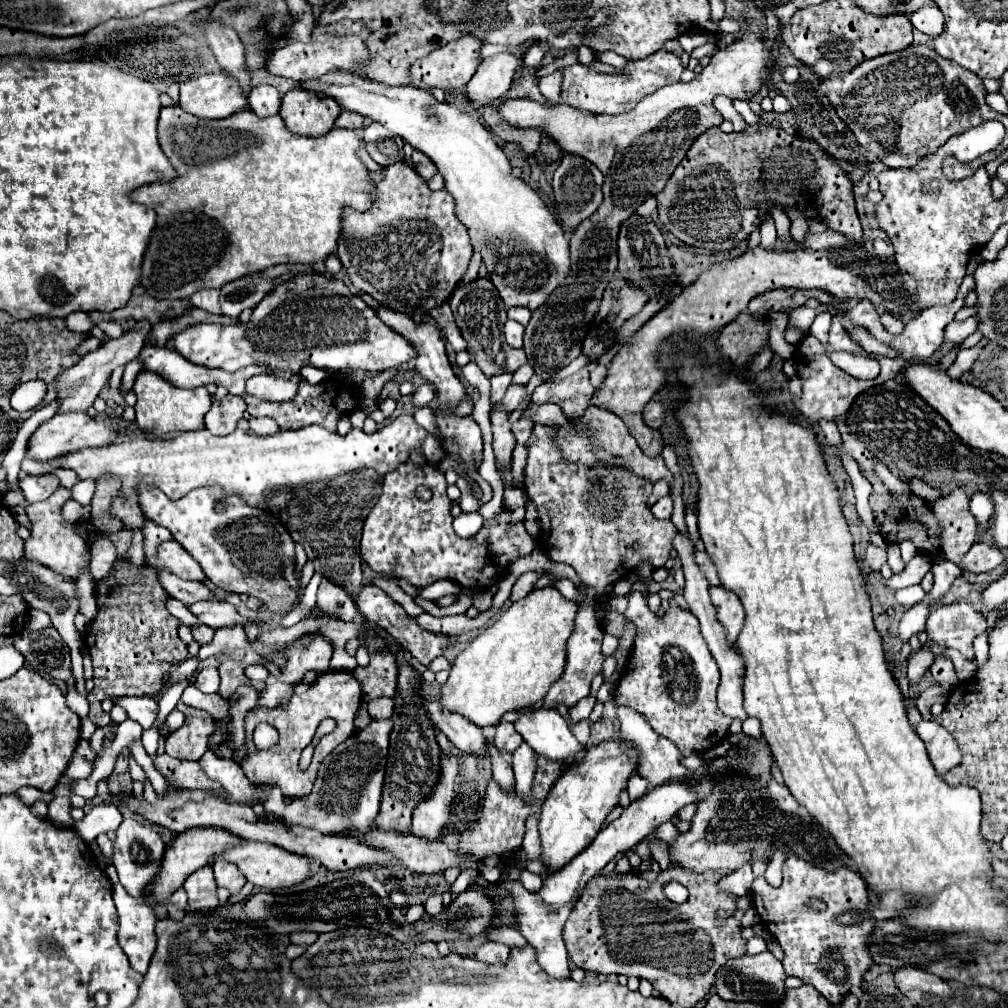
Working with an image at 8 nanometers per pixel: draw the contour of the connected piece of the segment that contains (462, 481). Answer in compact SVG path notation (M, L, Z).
M462 476L462 478L458 478L458 482L456 482L456 486L462 490L462 496L460 496L458 504L462 506L462 512L476 512L476 510L480 508L480 500L474 498L472 488L470 488L470 484L466 482L466 478L468 478L468 476Z

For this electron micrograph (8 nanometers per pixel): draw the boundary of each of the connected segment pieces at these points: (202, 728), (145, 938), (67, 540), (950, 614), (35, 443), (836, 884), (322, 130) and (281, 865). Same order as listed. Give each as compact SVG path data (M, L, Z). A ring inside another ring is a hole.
M182 702L178 708L186 714L186 720L182 728L166 738L166 754L178 760L200 760L208 750L208 738L216 730L216 720L208 712L184 706Z
M120 882L114 886L114 902L120 916L118 944L130 958L130 966L136 972L146 974L150 958L156 950L156 916L152 906L128 896Z
M58 488L48 502L38 502L38 506L28 506L26 508L26 516L32 524L30 528L30 538L24 540L24 554L28 560L36 560L56 572L60 572L62 576L68 578L76 578L80 576L82 570L88 568L88 544L82 536L78 536L78 532L74 532L74 526L66 520L62 520L62 506L66 504L66 500L70 500L70 490L66 488Z
M968 600L942 606L926 622L928 640L944 648L954 648L966 658L974 658L972 640L986 630L986 618Z
M72 412L72 414L56 414L54 418L42 422L36 432L28 440L28 450L34 460L38 462L50 462L60 456L78 452L82 448L96 448L96 446L108 446L116 440L114 422L110 418L90 418L84 412Z
M788 856L784 862L782 884L772 888L764 878L756 878L752 886L752 902L762 918L762 924L784 948L784 970L788 976L796 976L804 984L812 984L830 1004L840 1002L844 994L862 984L866 970L872 966L872 958L868 956L868 948L864 948L864 944L868 932L872 932L876 924L872 920L864 920L862 924L842 926L837 921L840 912L864 908L868 902L864 880L850 868L828 872L796 856ZM810 900L824 900L828 908L825 911L808 908L806 904ZM832 952L836 952L836 960L842 960L842 964L848 968L848 976L844 976L844 980L832 980L832 972L824 968L824 960L828 960Z
M304 88L290 90L280 108L280 116L288 130L302 136L324 136L332 130L342 108L332 96L316 94Z
M242 842L240 846L232 846L230 850L226 850L224 854L216 856L216 858L224 858L224 860L232 860L246 876L248 882L252 882L254 886L266 888L266 890L280 890L280 888L290 888L296 886L304 880L308 880L312 876L310 872L310 860L306 856L296 856L280 846L274 844L262 844L262 842Z

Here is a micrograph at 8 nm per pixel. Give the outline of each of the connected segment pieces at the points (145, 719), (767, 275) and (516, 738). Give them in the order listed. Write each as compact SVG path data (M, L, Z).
M126 696L124 700L114 700L114 704L120 704L126 712L128 712L128 718L138 722L144 730L148 728L154 728L156 726L156 720L158 720L158 702L154 698L148 698L148 696L136 696L136 698L130 698Z
M836 230L808 232L806 244L800 246L792 238L788 242L776 240L776 250L764 250L762 246L748 248L742 256L730 258L722 264L714 264L704 272L692 286L684 288L664 310L650 318L632 338L628 338L608 366L606 380L600 384L592 397L591 404L610 410L624 420L630 434L646 456L656 458L662 454L662 436L658 430L644 426L642 410L652 396L664 386L666 372L658 366L658 346L672 334L694 334L706 336L726 326L748 308L748 302L774 288L820 289L834 292L838 300L868 300L874 306L884 308L890 314L920 314L920 306L914 300L916 280L898 268L894 258L880 258L874 250L866 250L864 244L840 236Z
M500 722L500 724L496 726L494 746L496 746L500 752L512 754L522 742L524 742L524 740L522 740L522 736L514 730L514 724L512 724L512 722Z

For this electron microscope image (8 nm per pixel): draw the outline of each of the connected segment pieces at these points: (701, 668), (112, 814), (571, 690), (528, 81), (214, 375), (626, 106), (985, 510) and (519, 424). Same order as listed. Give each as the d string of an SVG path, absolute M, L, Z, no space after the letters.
M630 590L624 614L636 624L638 634L632 658L616 684L614 702L642 714L652 730L674 742L684 756L716 746L728 736L732 718L724 716L716 706L720 672L704 644L696 616L674 604L660 618L648 608L646 594L640 590Z
M98 804L86 814L86 818L82 822L74 824L74 830L86 842L92 842L102 832L118 830L120 824L122 824L122 814L120 814L120 810L116 806L112 806L112 804Z
M580 590L580 596L584 598L584 602L578 602L578 614L576 614L576 628L568 640L568 660L566 660L566 670L564 670L564 676L552 684L552 688L548 690L548 696L544 696L544 700L540 702L542 706L548 706L548 708L556 708L558 702L566 704L568 708L574 706L578 700L586 698L590 694L590 684L592 684L592 678L602 670L602 662L604 662L604 656L600 652L600 646L602 646L602 636L604 636L604 630L598 626L598 620L596 620L596 612L594 612L594 604L598 602L596 598L588 598L584 590Z
M526 74L526 76L520 76L512 82L510 90L504 94L504 98L500 100L510 100L510 98L528 98L528 100L534 100L534 102L540 102L540 104L546 104L548 100L540 94L538 90L538 78L532 76L532 74Z
M144 346L140 356L138 356L142 362L144 362L144 368L146 370L152 370L160 376L164 376L166 380L170 380L174 386L180 386L180 388L196 388L196 386L206 386L206 384L216 384L216 386L224 386L230 394L236 394L236 396L242 396L246 398L246 380L250 376L256 376L256 374L262 374L262 366L246 366L246 368L240 368L238 372L224 372L224 370L214 370L214 368L204 368L204 366L198 366L198 364L192 364L188 362L184 356L180 356L176 350L168 350L168 348L160 348L160 346Z
M664 48L644 60L628 60L626 68L616 70L614 74L604 74L604 72L596 72L596 70L588 68L588 66L574 64L574 66L564 68L562 102L572 108L588 110L594 114L624 114L624 112L634 110L636 104L644 96L656 92L658 88L662 88L666 84L680 82L682 72L684 72L684 68L680 64L680 58Z
M974 492L970 500L970 512L978 522L978 534L982 538L988 532L990 518L992 518L992 498L986 492Z
M521 418L512 426L512 432L514 434L514 438L518 440L518 444L526 444L528 442L528 438L530 438L532 434L532 430L534 427L534 423L529 419Z

